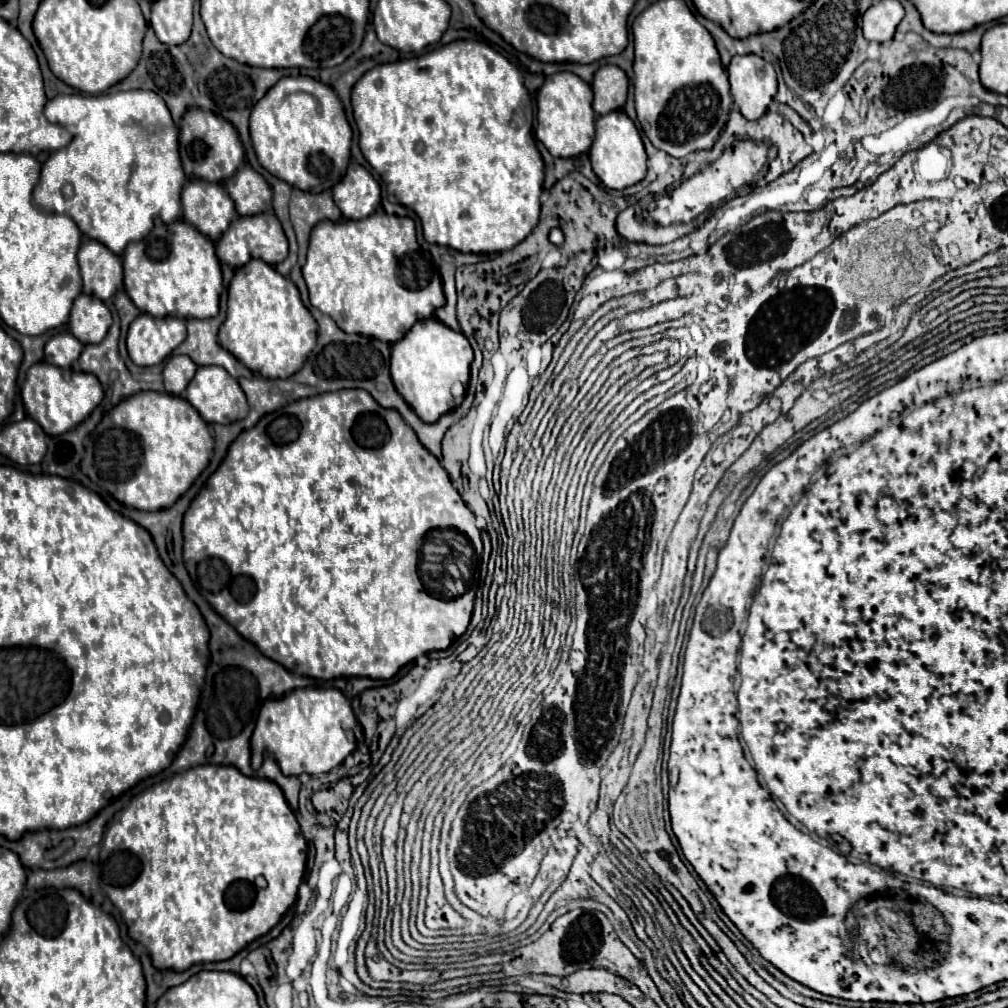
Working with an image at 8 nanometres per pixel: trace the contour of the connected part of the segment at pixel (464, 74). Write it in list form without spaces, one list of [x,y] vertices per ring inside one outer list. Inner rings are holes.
[[[455,40],[415,58],[375,66],[357,80],[351,100],[363,156],[385,182],[387,194],[417,212],[427,242],[459,252],[493,254],[511,250],[535,228],[543,158],[531,130],[531,96],[521,72],[491,46]],[[515,110],[523,110],[523,126],[511,126]]]

